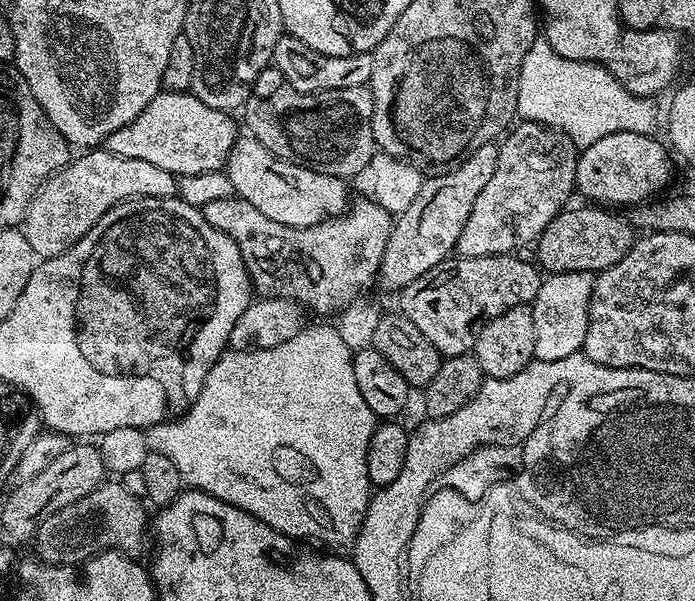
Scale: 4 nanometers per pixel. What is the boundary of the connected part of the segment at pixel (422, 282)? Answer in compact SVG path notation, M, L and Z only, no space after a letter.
M509 254L487 256L486 258L461 256L444 260L438 266L434 266L434 270L426 270L426 274L422 274L422 278L414 278L414 282L410 282L410 286L403 288L399 293L399 311L406 318L410 318L410 322L414 322L414 326L418 326L418 330L422 330L422 334L426 334L426 338L430 338L430 342L434 342L441 357L462 356L471 353L476 347L478 334L482 330L482 326L486 326L486 322L498 318L498 314L519 304L531 305L532 299L538 294L542 279L541 269L531 259L528 259L529 261L519 260L518 257L519 255Z

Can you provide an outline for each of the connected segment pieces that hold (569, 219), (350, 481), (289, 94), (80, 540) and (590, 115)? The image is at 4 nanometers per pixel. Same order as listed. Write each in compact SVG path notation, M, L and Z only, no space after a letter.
M584 206L588 208L565 207L548 223L546 230L542 230L539 240L535 241L536 256L534 260L545 273L554 272L590 272L599 274L614 266L614 262L622 262L634 243L634 229L627 219L615 216L615 211L604 206Z
M316 322L313 326L305 326L290 342L282 342L282 346L273 348L249 348L247 350L228 350L214 362L198 398L189 406L187 412L179 418L165 420L163 424L155 424L147 429L148 447L153 452L170 458L174 462L178 474L184 479L189 489L205 492L230 506L238 506L238 510L246 510L254 514L266 526L278 530L284 536L297 542L317 540L325 544L328 550L351 549L356 543L356 535L360 533L362 522L366 518L368 504L372 500L372 480L366 474L366 450L370 446L370 438L378 423L377 416L362 399L358 390L358 382L354 382L353 351L338 336L338 331L328 322Z
M269 66L258 74L242 115L247 131L270 154L323 176L356 176L378 152L372 133L372 94L367 87L299 92L278 69Z
M120 482L100 484L94 490L90 490L86 498L78 498L78 502L70 502L70 506L58 510L58 514L50 514L50 518L46 518L46 522L38 526L34 537L35 555L46 564L61 566L79 566L100 552L117 550L123 552L125 556L139 557L141 555L139 552L144 548L144 539L147 536L149 539L150 536L150 516L144 513L144 508L146 509L145 501L130 494Z
M538 38L530 46L526 58L522 62L522 70L518 78L518 106L516 115L521 121L533 120L535 124L545 124L547 128L556 128L565 132L574 142L578 150L594 146L598 138L606 138L606 134L633 132L634 134L652 134L656 128L656 108L647 96L632 94L610 74L601 64L592 64L589 60L571 60L562 58L548 44L547 40Z

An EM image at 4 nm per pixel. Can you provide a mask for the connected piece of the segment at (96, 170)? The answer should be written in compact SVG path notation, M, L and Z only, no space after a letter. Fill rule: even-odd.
M88 150L80 157L69 159L68 165L55 172L34 194L24 215L22 231L26 242L38 258L61 256L74 242L78 242L110 210L124 200L142 196L150 198L175 197L177 177L159 166L142 162L139 158L122 158L107 150Z

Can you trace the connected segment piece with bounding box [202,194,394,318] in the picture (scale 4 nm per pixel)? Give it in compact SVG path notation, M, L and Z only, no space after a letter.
M239 196L218 198L215 202L206 202L202 209L206 222L214 226L214 230L222 230L238 246L242 254L242 262L252 279L253 289L261 297L286 298L298 302L309 313L317 312L317 317L328 318L340 312L352 300L361 295L360 292L371 280L377 279L382 254L386 254L386 242L392 233L394 216L376 204L372 198L360 200L351 205L348 211L339 218L329 218L321 224L305 228L282 226L282 222L274 222L274 218L266 218L262 210L254 210L250 202L241 200Z

